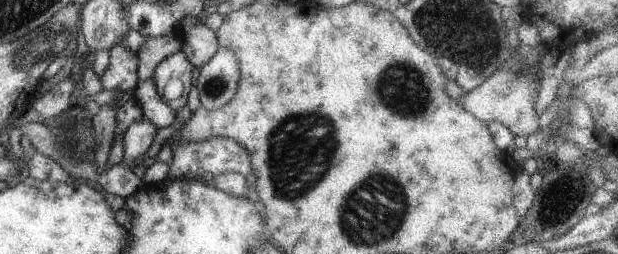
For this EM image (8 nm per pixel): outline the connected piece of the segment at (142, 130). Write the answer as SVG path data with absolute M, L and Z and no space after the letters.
M145 117L132 124L123 134L124 152L119 164L130 169L136 166L135 161L147 153L158 131L158 128Z

